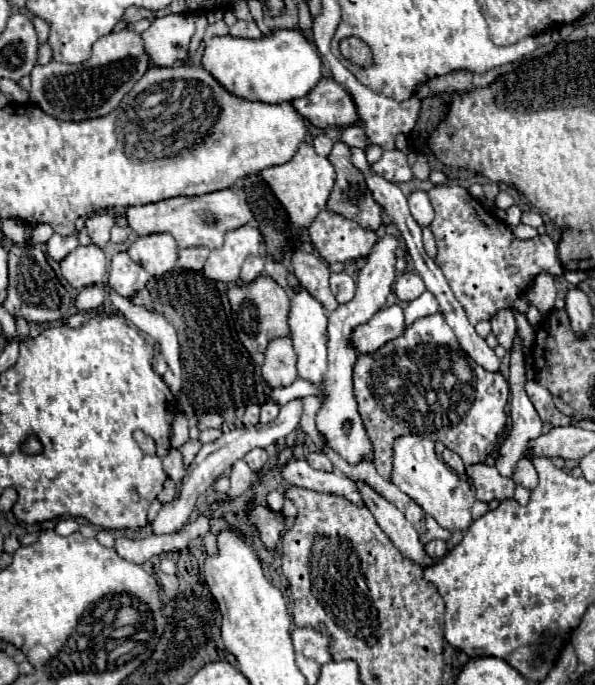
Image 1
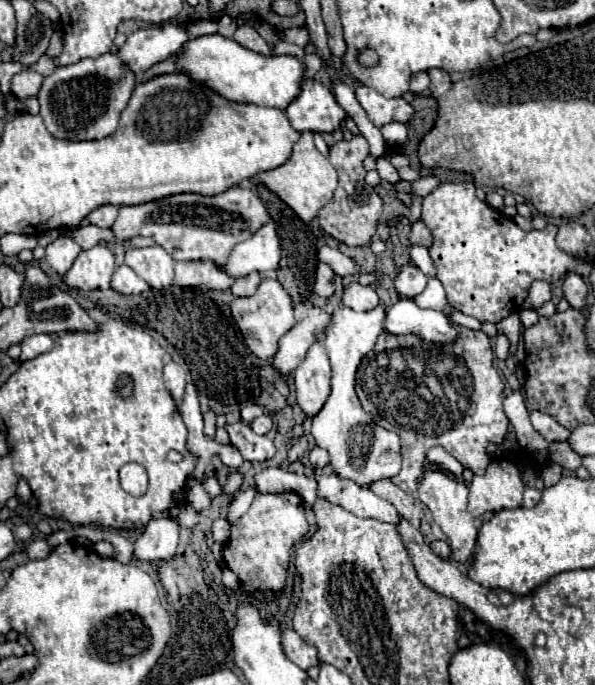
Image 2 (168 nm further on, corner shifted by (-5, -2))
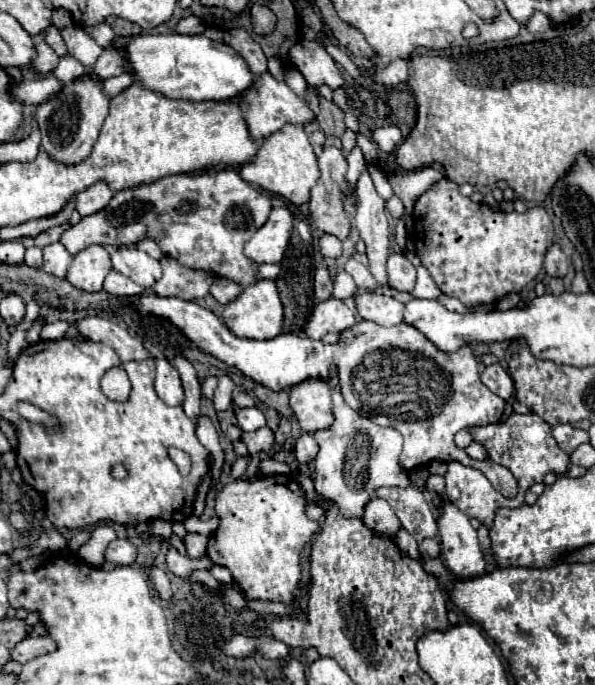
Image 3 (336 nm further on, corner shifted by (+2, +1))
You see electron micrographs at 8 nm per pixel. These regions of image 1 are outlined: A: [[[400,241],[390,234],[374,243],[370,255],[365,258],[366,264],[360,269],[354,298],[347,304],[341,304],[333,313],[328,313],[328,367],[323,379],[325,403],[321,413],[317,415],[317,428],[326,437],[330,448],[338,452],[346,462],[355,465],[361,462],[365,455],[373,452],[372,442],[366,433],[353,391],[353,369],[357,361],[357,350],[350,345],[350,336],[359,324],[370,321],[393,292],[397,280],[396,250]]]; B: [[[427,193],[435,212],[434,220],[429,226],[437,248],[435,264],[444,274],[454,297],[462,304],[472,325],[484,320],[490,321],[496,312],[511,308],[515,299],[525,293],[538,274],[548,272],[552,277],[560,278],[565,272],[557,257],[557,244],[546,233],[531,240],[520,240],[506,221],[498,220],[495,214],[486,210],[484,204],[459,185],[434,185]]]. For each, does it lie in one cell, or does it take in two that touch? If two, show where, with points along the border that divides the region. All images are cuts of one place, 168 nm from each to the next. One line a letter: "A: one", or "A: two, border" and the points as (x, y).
A: one
B: one

